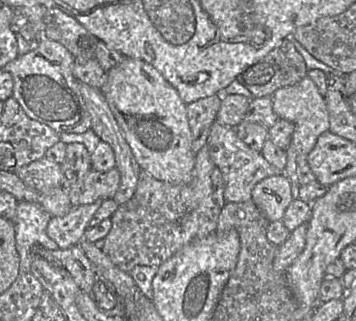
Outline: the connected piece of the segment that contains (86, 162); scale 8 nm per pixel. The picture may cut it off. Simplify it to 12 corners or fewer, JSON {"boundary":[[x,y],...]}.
{"boundary":[[81,143],[66,148],[62,187],[79,206],[91,154]]}

